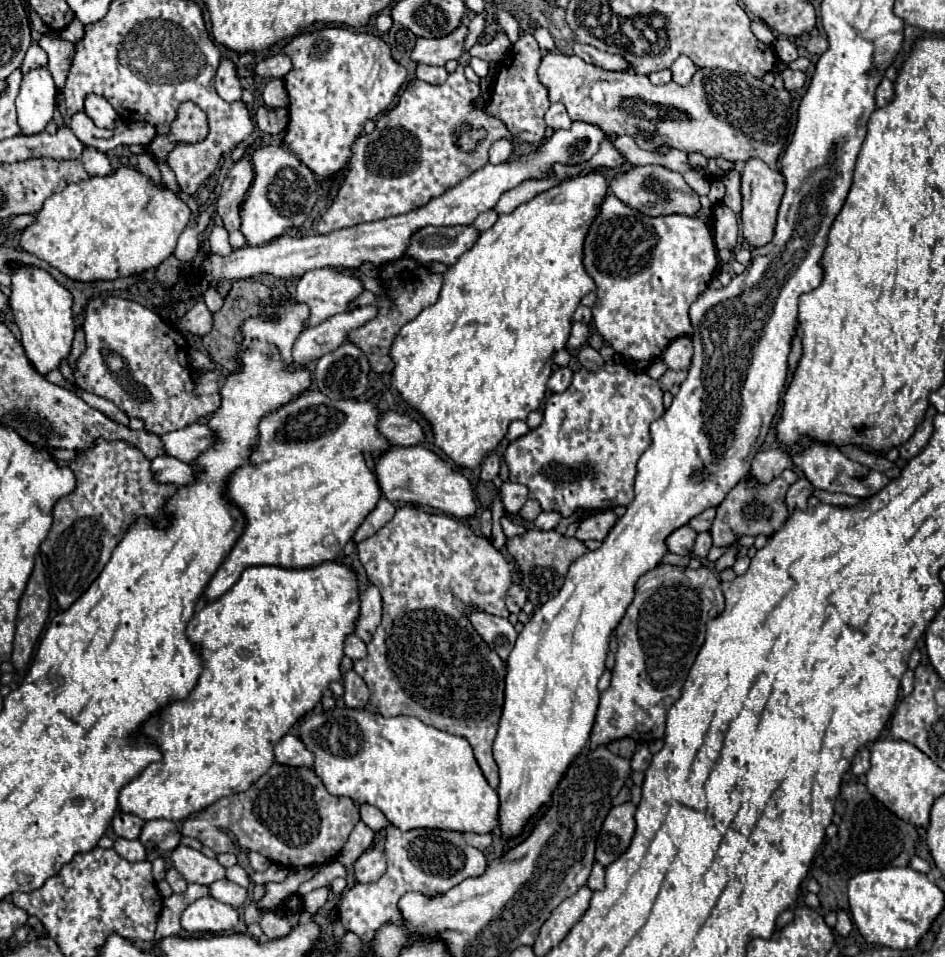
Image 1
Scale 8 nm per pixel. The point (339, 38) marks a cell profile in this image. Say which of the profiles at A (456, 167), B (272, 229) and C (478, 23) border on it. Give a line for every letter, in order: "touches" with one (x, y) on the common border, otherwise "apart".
A: touches (350, 153)
B: touches (298, 158)
C: apart

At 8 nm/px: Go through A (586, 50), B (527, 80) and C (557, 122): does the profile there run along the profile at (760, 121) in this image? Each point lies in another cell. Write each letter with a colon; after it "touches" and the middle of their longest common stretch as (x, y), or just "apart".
A: touches (597, 65)
B: touches (542, 82)
C: touches (565, 109)

